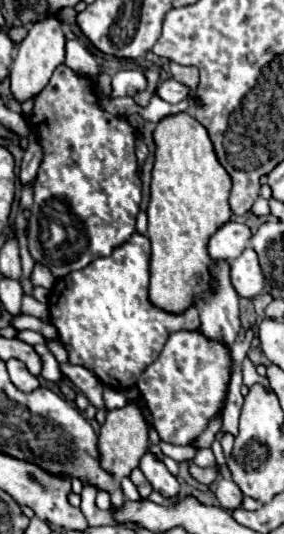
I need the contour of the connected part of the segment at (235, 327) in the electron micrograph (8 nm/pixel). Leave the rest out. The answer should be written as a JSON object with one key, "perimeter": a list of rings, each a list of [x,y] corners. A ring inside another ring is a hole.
{"perimeter":[[[223,261],[211,267],[211,275],[217,287],[215,293],[209,293],[199,303],[199,331],[211,341],[231,347],[239,333],[239,295],[229,281],[229,267]]]}

